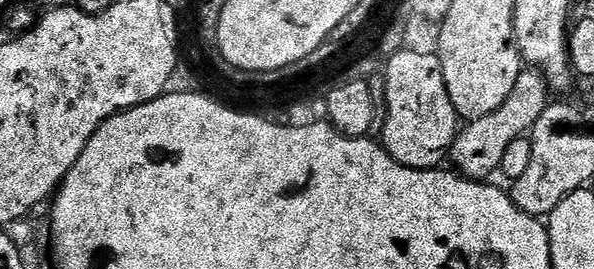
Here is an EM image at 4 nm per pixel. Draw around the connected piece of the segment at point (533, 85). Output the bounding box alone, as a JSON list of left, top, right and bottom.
[450,68,553,180]

